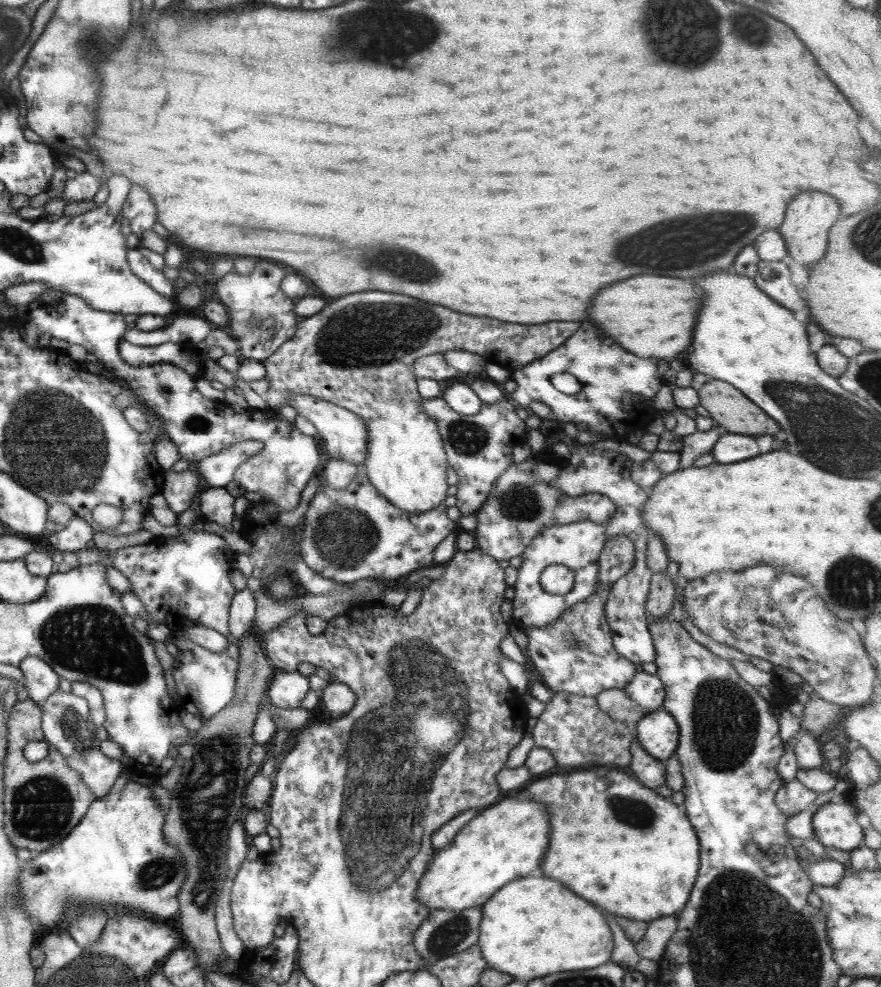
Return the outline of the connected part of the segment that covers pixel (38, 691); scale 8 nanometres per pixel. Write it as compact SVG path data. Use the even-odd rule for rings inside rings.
M35 656L23 658L17 670L19 679L23 680L27 699L35 704L45 701L45 698L57 689L58 676L55 671Z

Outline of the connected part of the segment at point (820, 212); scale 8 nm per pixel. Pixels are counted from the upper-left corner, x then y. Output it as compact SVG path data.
M801 192L787 204L785 218L776 231L781 234L785 248L787 248L787 255L789 258L793 258L793 262L797 262L799 266L807 269L807 266L811 266L813 262L823 258L827 246L828 230L837 221L837 218L841 218L841 214L837 210L840 209L838 204L835 204L835 200L823 192Z

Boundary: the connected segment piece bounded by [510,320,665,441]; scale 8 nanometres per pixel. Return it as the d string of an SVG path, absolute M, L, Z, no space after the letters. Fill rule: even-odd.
M581 322L581 326L555 350L551 350L540 359L530 362L523 366L522 369L511 372L511 380L515 381L516 388L511 392L511 398L521 406L528 408L531 402L541 402L551 410L555 415L557 423L571 422L571 424L585 424L589 434L595 434L600 440L618 440L626 439L631 432L642 432L644 428L658 416L663 416L662 411L658 411L653 406L653 400L657 390L664 388L665 383L662 378L657 377L657 357L637 358L629 352L625 352L619 344L609 340L601 340L597 336L597 330L591 322ZM565 372L575 376L580 384L579 392L567 396L557 392L550 382L553 374Z

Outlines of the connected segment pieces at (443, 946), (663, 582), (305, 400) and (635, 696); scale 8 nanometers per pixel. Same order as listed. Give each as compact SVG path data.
M473 906L461 911L444 911L431 909L427 918L415 928L413 932L413 947L426 964L432 964L439 959L453 956L477 942L479 934L479 920L481 920L481 907Z
M657 571L651 575L645 600L647 622L656 622L660 618L669 618L674 600L674 586L665 571Z
M303 394L291 395L291 398L285 396L283 404L291 406L296 414L301 414L315 426L316 433L326 446L325 454L329 454L329 458L353 463L362 469L365 457L367 457L367 426L363 424L363 420L357 414L320 398Z
M635 671L633 678L623 688L623 693L629 697L629 700L641 707L643 714L649 712L649 708L661 706L665 698L663 683L659 677L656 674L645 673L645 671Z

